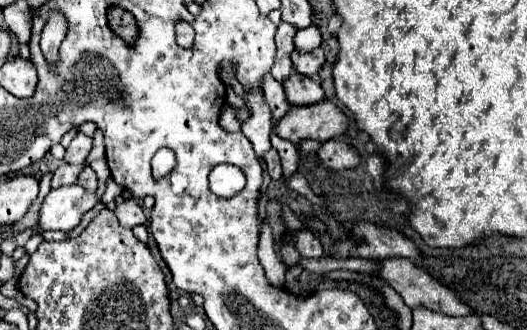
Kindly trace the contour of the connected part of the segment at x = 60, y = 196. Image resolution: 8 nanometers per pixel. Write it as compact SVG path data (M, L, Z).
M80 185L70 187L58 187L52 189L40 209L40 225L34 229L28 229L16 237L16 243L24 247L24 243L42 231L54 229L54 231L70 231L80 225L82 215L88 213L98 203L96 193L86 191Z

